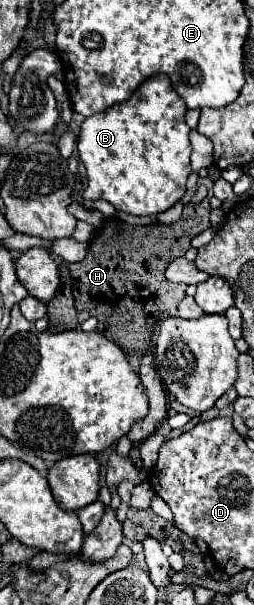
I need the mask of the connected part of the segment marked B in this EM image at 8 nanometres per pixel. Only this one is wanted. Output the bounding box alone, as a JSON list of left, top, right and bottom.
[78,74,192,216]

